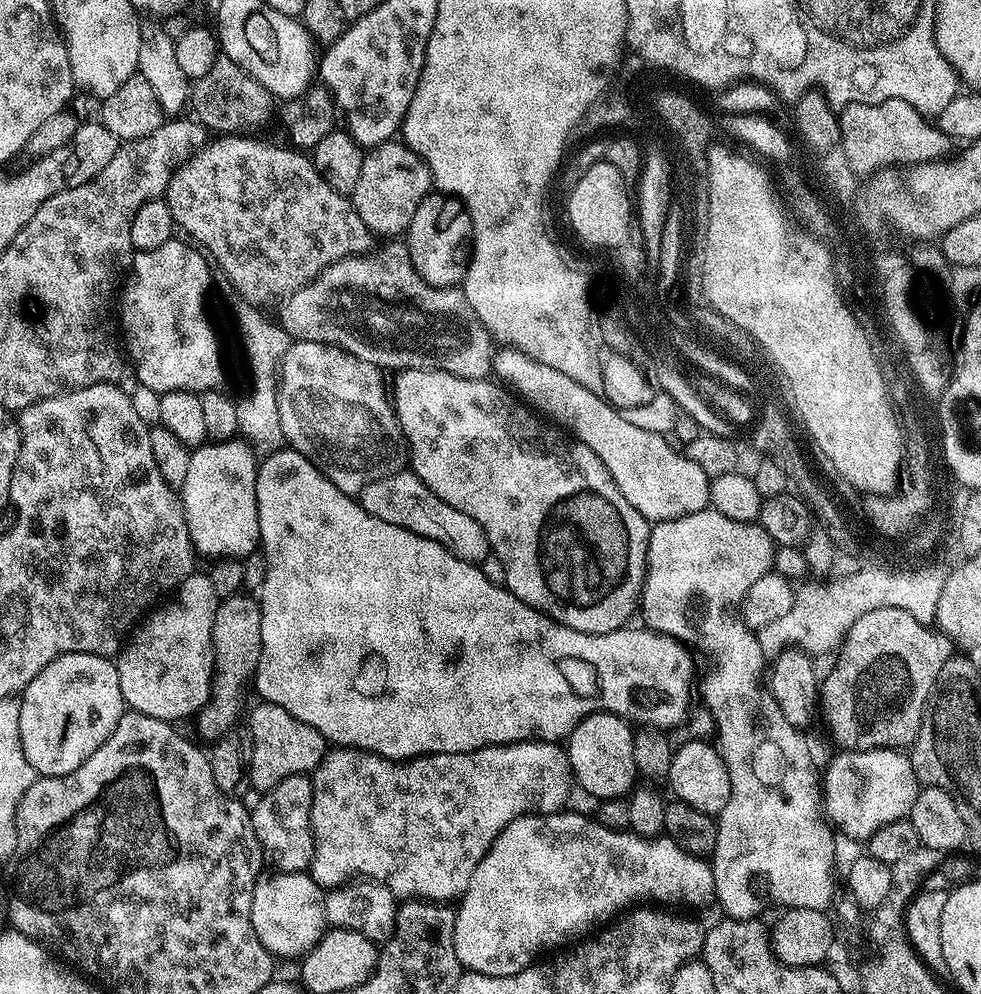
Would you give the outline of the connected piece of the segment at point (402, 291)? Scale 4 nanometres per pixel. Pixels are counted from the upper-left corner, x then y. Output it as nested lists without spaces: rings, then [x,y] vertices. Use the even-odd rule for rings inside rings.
[[[388,242],[384,249],[362,256],[348,256],[331,267],[299,295],[300,305],[282,319],[282,326],[296,340],[333,344],[381,370],[442,370],[458,378],[482,380],[493,375],[494,337],[474,314],[474,306],[459,287],[435,288],[414,270],[407,243]]]

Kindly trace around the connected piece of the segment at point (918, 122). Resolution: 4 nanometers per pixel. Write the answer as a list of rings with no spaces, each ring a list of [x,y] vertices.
[[[887,100],[877,104],[850,104],[839,113],[840,144],[846,152],[850,170],[860,178],[895,164],[928,166],[944,158],[954,147],[953,141],[932,124],[919,108],[910,106],[905,100]]]

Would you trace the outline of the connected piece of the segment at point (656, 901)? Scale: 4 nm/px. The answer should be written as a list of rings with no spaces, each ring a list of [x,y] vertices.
[[[561,810],[551,814],[519,816],[514,822],[510,822],[510,826],[506,826],[506,830],[502,830],[502,834],[494,842],[494,846],[490,846],[486,858],[482,858],[482,862],[478,862],[478,870],[474,870],[474,878],[470,878],[470,886],[465,890],[462,899],[459,901],[459,904],[461,903],[460,908],[458,907],[455,911],[454,948],[461,965],[467,971],[481,972],[491,976],[518,974],[523,968],[530,967],[537,958],[548,954],[543,954],[543,952],[548,952],[551,948],[561,947],[560,949],[563,949],[581,938],[587,937],[593,930],[607,925],[613,918],[619,917],[621,913],[633,906],[676,906],[672,904],[685,904],[688,908],[704,908],[708,903],[713,903],[716,900],[715,874],[711,863],[705,857],[688,852],[687,849],[674,843],[667,835],[661,834],[655,838],[638,836],[631,830],[617,830],[602,826],[591,815],[579,816],[576,812],[568,811]]]

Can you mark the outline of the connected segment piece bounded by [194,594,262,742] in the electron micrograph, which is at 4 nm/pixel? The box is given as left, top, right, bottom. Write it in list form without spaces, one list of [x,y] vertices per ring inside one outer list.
[[[237,594],[221,599],[212,616],[212,640],[216,643],[216,681],[212,684],[212,701],[199,709],[194,723],[208,742],[215,742],[226,735],[231,728],[237,727],[240,707],[244,704],[244,687],[249,687],[255,677],[256,667],[262,658],[262,610],[259,599],[252,594]]]

